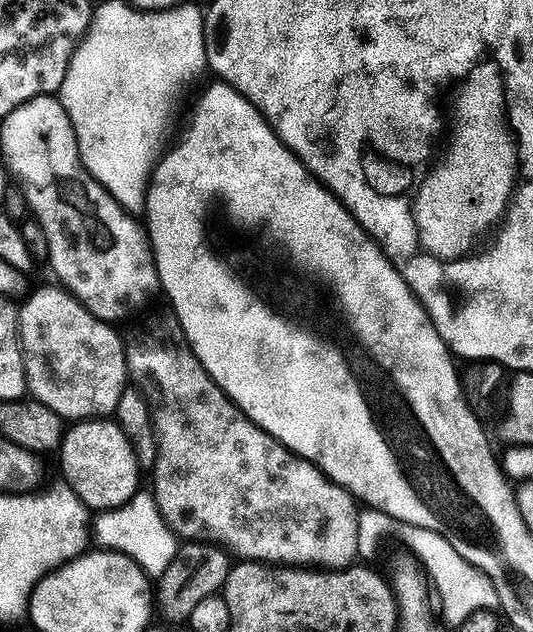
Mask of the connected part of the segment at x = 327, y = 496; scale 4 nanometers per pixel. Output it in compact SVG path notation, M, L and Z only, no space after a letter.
M170 321L165 327L162 323L154 323L143 331L135 333L131 339L125 340L126 369L133 386L137 387L150 403L154 416L154 432L158 437L158 456L152 468L154 487L152 494L166 524L173 529L175 535L186 541L211 541L228 548L242 561L257 561L271 565L313 565L318 569L333 569L346 567L359 558L358 554L358 512L359 504L350 492L336 485L321 469L307 459L292 454L280 441L276 441L264 429L260 429L234 404L227 395L219 389L212 377L200 365L190 344L186 342L182 328L177 322Z

